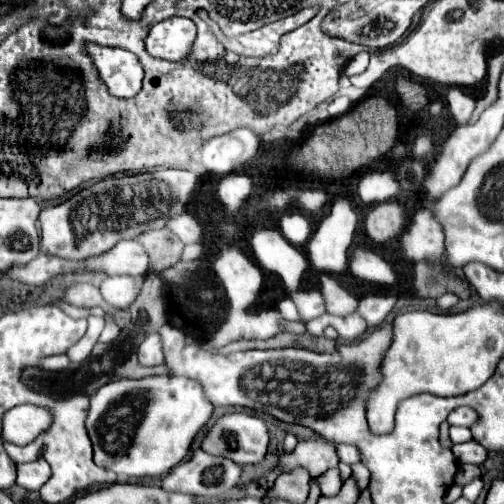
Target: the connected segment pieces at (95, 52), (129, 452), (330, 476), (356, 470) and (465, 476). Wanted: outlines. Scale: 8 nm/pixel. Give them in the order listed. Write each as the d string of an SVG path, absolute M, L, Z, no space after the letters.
M90 45L88 53L92 55L94 65L112 95L134 97L142 89L144 69L134 53L120 47L100 45Z
M144 377L110 381L90 397L86 431L94 445L94 463L114 471L120 479L142 479L166 475L172 467L184 461L196 435L206 427L214 413L214 405L206 399L198 381L188 377Z
M328 469L324 475L318 477L320 481L320 489L322 489L322 495L326 497L334 497L340 493L340 487L344 485L342 477L340 477L340 469Z
M361 463L351 465L351 468L352 468L352 475L354 475L358 488L360 492L362 492L369 484L370 472Z
M462 465L460 471L456 473L454 483L456 485L466 485L466 483L470 483L476 477L480 477L480 467L478 465Z

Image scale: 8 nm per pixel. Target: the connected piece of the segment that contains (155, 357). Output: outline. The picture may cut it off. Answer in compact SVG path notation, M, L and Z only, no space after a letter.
M158 333L146 335L146 339L136 349L140 365L162 365L164 363L164 351L162 351L162 339Z

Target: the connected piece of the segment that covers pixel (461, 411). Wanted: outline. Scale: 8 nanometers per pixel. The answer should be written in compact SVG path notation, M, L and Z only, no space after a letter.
M458 407L448 415L448 423L450 425L462 425L462 427L470 427L476 421L476 413L470 407Z

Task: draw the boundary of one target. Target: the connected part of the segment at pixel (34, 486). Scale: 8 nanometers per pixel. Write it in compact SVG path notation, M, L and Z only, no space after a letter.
M39 457L38 461L32 463L24 463L18 465L18 479L16 483L28 491L38 491L51 476L51 468L49 464Z

